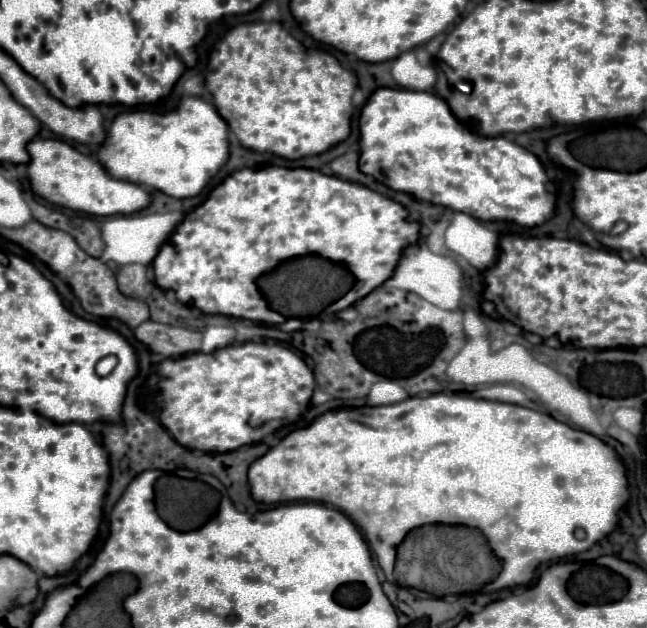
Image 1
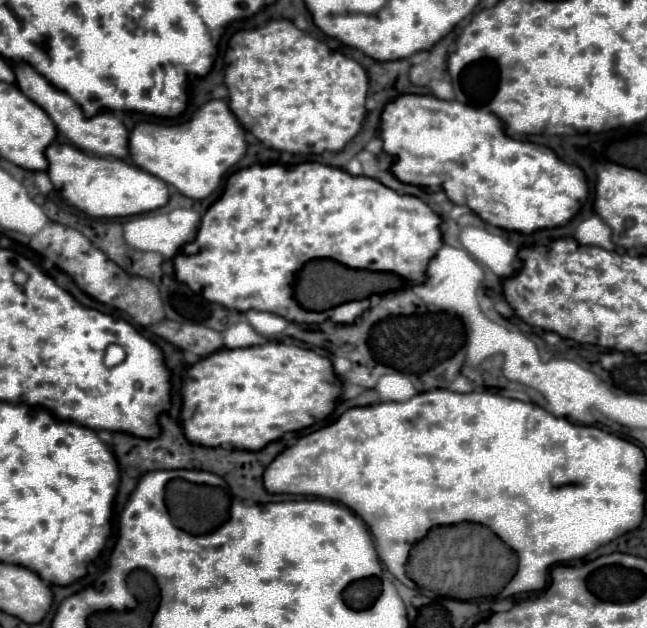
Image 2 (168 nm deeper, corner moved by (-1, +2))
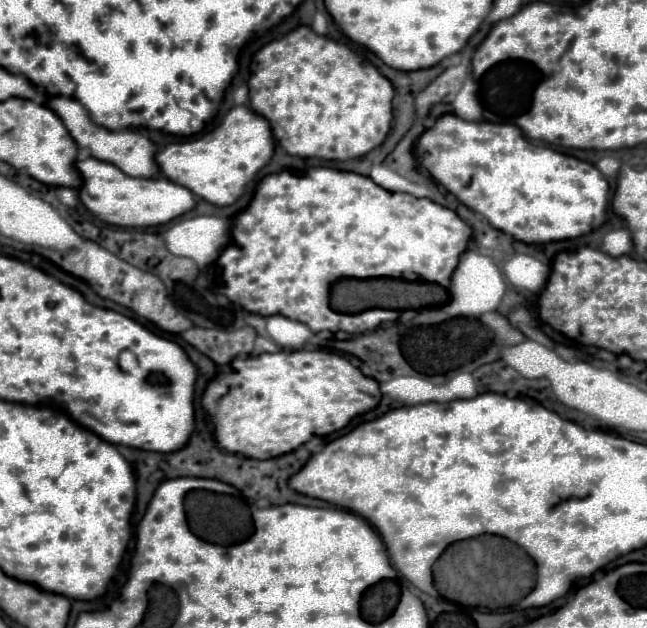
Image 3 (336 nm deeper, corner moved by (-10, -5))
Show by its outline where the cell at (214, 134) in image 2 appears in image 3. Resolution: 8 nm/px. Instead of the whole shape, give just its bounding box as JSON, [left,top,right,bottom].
[155,105,273,205]

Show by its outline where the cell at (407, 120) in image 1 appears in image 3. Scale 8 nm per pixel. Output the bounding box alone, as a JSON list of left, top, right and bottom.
[413,113,607,243]

